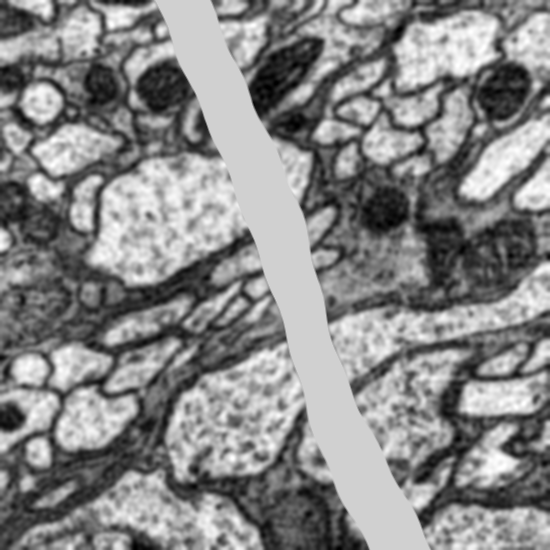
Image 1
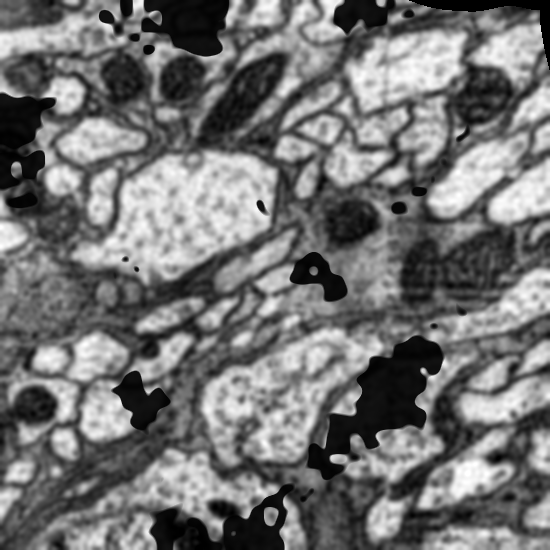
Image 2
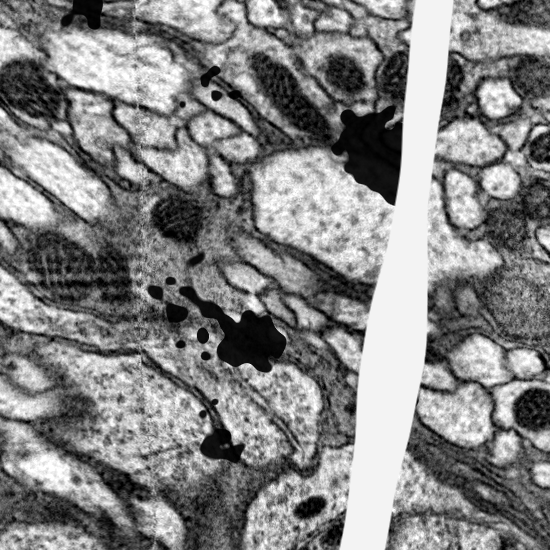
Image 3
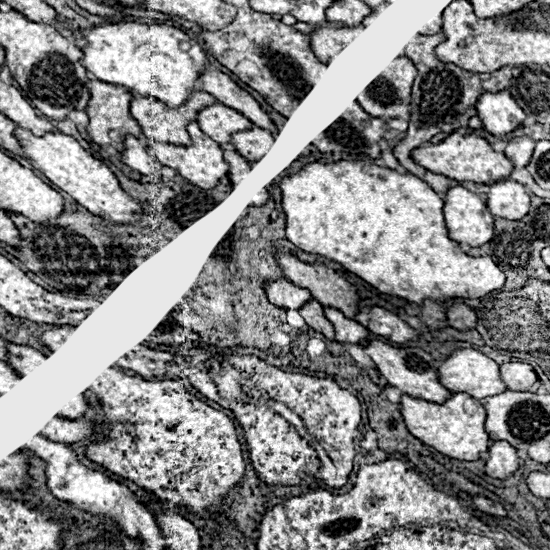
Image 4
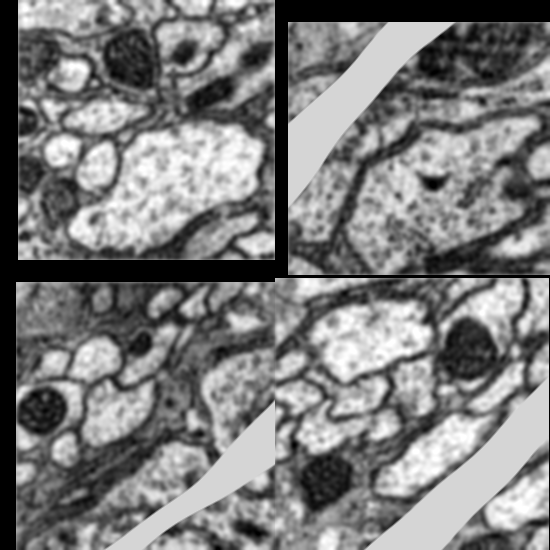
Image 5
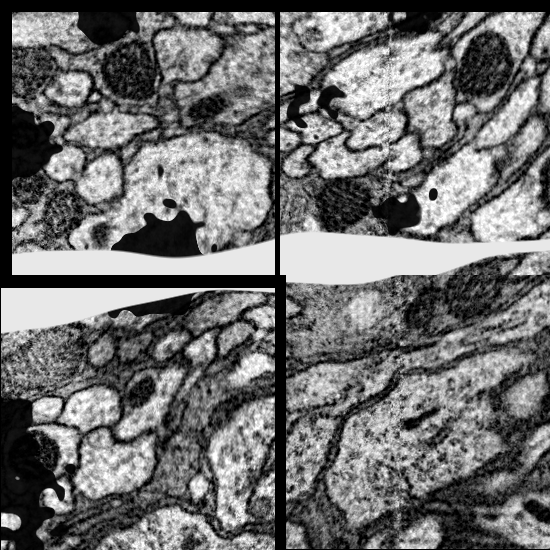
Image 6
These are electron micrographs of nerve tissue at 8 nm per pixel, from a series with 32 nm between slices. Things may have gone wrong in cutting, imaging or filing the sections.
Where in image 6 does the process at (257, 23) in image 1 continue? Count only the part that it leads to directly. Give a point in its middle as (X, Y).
(184, 54)

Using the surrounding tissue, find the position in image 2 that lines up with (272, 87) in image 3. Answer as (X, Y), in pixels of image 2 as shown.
(257, 90)

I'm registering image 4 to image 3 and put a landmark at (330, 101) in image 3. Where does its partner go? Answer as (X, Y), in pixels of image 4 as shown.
(365, 116)

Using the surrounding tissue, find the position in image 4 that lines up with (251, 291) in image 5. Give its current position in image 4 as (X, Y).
(297, 322)

